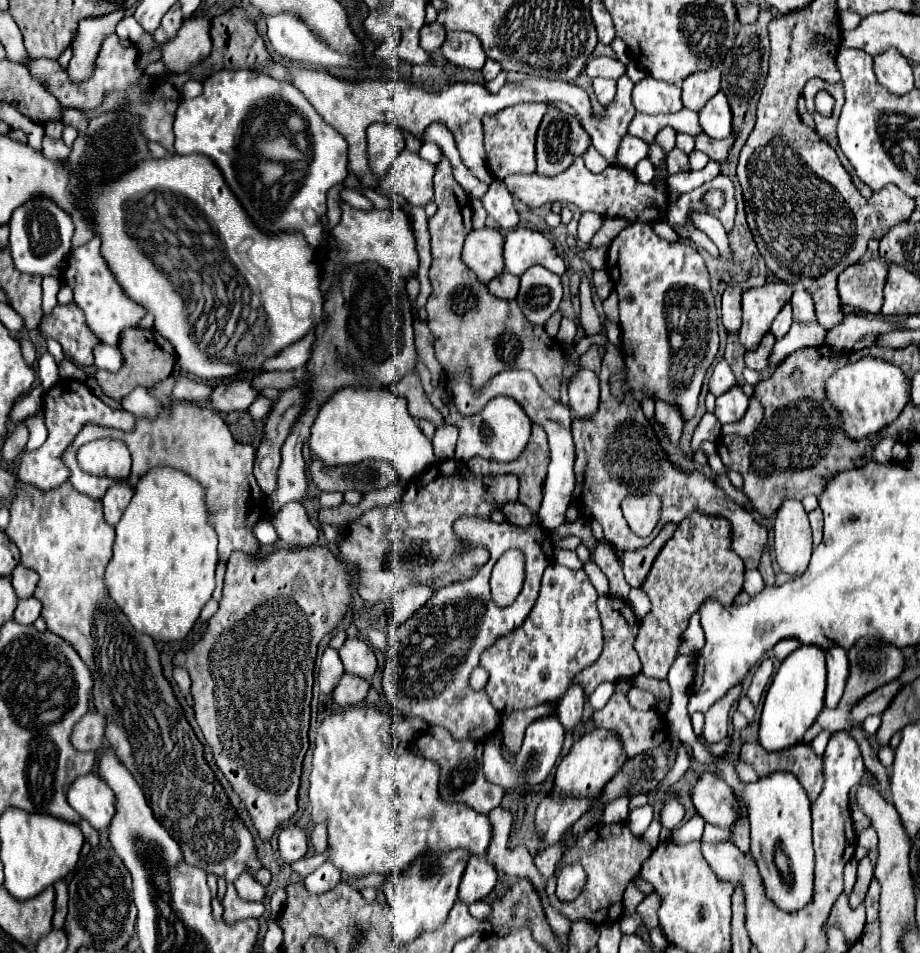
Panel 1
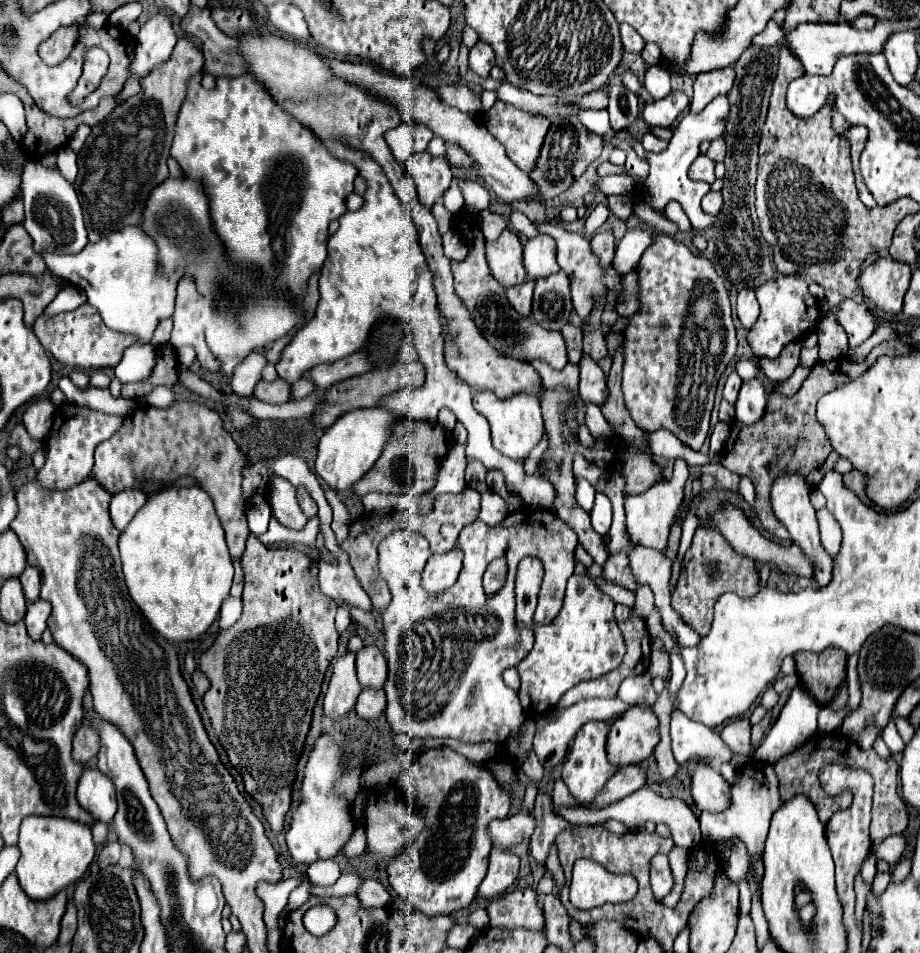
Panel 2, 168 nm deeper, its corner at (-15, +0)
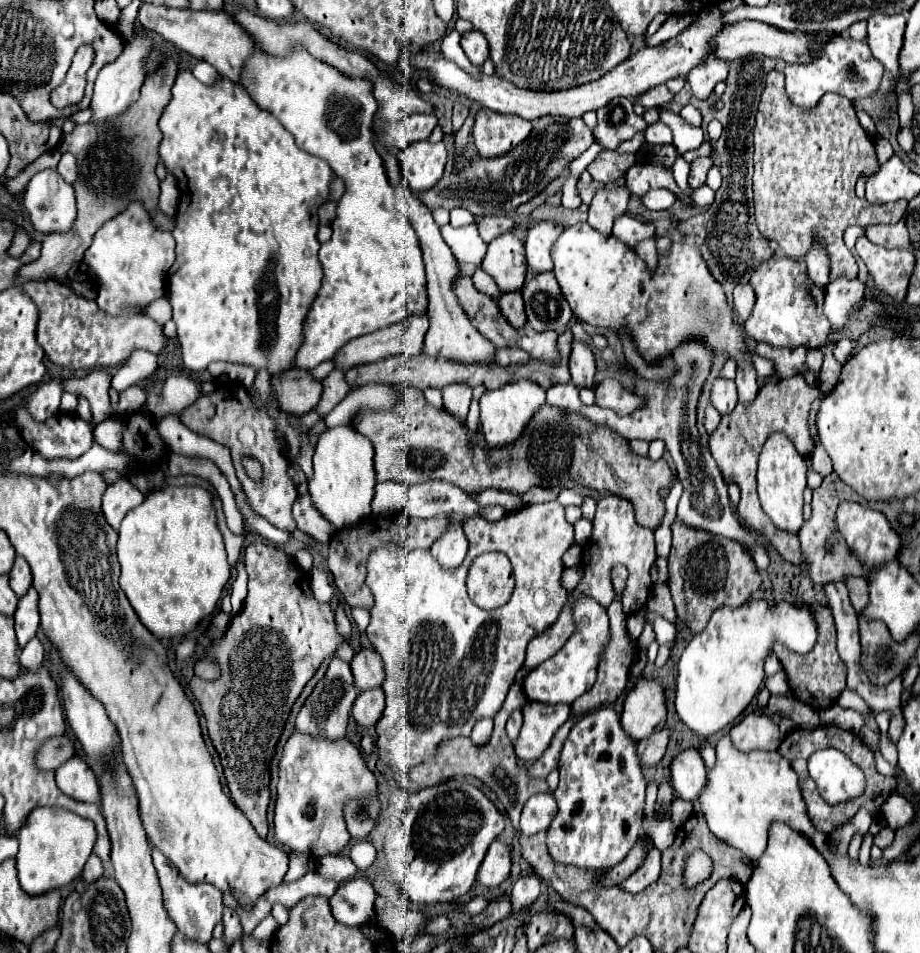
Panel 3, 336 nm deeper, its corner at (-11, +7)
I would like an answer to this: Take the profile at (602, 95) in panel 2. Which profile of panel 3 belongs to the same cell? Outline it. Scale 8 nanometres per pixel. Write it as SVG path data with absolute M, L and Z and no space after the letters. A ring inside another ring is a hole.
M713 5L711 9L705 9L697 15L697 19L681 31L677 37L657 45L657 47L643 47L635 53L631 53L623 63L619 63L615 69L605 73L599 81L591 81L587 85L563 89L563 91L531 91L531 89L519 89L517 85L511 85L509 81L503 81L499 75L483 75L481 79L469 77L463 69L459 69L453 61L445 59L443 55L437 55L433 51L419 51L415 55L401 55L399 65L396 68L410 80L410 72L429 71L437 85L443 89L455 91L459 95L465 95L471 101L483 103L487 109L493 109L503 115L519 115L527 121L533 121L543 115L563 115L563 117L583 117L587 111L597 111L599 107L607 105L615 97L637 97L639 93L645 93L647 89L653 89L661 83L667 83L675 77L685 77L693 67L707 61L707 57L713 53L713 39L719 35L719 31L725 29L723 11Z

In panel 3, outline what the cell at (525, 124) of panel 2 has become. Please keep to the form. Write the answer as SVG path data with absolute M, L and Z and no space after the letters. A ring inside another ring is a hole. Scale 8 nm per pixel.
M483 109L475 117L473 143L481 157L501 157L525 141L531 129L531 121Z

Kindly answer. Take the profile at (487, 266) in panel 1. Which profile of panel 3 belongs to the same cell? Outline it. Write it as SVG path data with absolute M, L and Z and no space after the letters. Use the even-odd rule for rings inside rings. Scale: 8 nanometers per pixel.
M503 233L495 237L487 245L483 271L495 279L503 293L521 289L527 271L523 241L517 239L513 233Z

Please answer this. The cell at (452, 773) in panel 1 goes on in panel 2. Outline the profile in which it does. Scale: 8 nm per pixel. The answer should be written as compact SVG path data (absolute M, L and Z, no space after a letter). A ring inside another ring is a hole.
M449 748L423 752L417 760L419 762L401 771L395 785L412 808L427 816L427 828L423 828L423 832L389 862L389 884L409 906L421 910L425 916L451 914L467 908L473 902L477 888L487 872L489 852L493 846L491 836L487 836L487 824L493 820L503 820L509 812L511 800L509 794L499 788L499 784L487 770L473 766L465 756Z

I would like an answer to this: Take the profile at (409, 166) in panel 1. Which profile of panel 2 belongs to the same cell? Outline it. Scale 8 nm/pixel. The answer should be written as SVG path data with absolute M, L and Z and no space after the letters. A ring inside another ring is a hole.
M419 152L405 162L405 174L413 178L421 204L433 206L451 184L451 166L445 158Z

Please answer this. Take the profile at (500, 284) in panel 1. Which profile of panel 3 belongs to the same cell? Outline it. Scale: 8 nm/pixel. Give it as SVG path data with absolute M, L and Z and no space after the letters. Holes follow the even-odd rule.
M521 291L501 293L501 297L499 297L499 309L501 309L501 313L503 313L503 315L507 315L507 321L511 321L511 325L523 327L523 325L527 323Z

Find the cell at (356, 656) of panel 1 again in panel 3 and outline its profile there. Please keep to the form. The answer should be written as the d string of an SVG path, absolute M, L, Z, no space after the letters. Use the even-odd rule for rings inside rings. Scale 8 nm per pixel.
M361 649L355 653L351 659L351 671L355 677L355 687L359 691L379 687L385 677L383 661L375 649Z

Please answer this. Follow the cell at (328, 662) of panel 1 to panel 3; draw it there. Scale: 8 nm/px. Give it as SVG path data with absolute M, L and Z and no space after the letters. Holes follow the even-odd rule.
M333 657L325 677L317 683L317 687L313 689L313 693L309 695L309 699L305 701L303 709L297 715L297 731L309 733L309 735L321 735L327 739L343 737L345 727L347 727L347 717L349 717L355 697L357 697L357 689L355 689L353 677L351 677L349 663L339 657Z

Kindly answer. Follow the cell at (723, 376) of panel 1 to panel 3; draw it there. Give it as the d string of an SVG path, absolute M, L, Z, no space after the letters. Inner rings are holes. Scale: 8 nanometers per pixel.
M719 377L713 383L711 389L711 405L719 411L719 413L729 413L731 409L735 409L737 405L737 389L735 389L735 381L733 379L723 379Z

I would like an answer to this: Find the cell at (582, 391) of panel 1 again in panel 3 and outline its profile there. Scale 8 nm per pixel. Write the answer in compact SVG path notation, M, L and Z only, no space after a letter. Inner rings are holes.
M573 341L571 357L569 357L569 371L571 371L571 381L575 383L577 389L591 389L595 385L595 355L589 345Z

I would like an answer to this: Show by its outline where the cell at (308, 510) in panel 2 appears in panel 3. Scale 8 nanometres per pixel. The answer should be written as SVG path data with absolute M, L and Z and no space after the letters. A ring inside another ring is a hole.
M301 497L293 503L293 519L297 521L297 527L301 531L309 533L317 541L329 543L329 539L335 533L335 527L313 507L311 499L307 499L307 497Z

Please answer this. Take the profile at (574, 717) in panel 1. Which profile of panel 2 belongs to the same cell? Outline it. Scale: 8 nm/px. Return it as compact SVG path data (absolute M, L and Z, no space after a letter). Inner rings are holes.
M587 722L575 736L569 754L563 762L563 770L561 770L561 778L567 784L571 796L575 798L575 802L579 806L589 808L597 794L605 788L607 780L611 780L611 776L619 770L617 766L613 766L607 760L607 736L609 736L609 724L607 722Z

